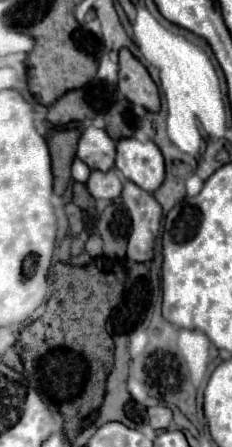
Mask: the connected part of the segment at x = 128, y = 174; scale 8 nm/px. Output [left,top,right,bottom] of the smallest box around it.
[116,138,164,192]

